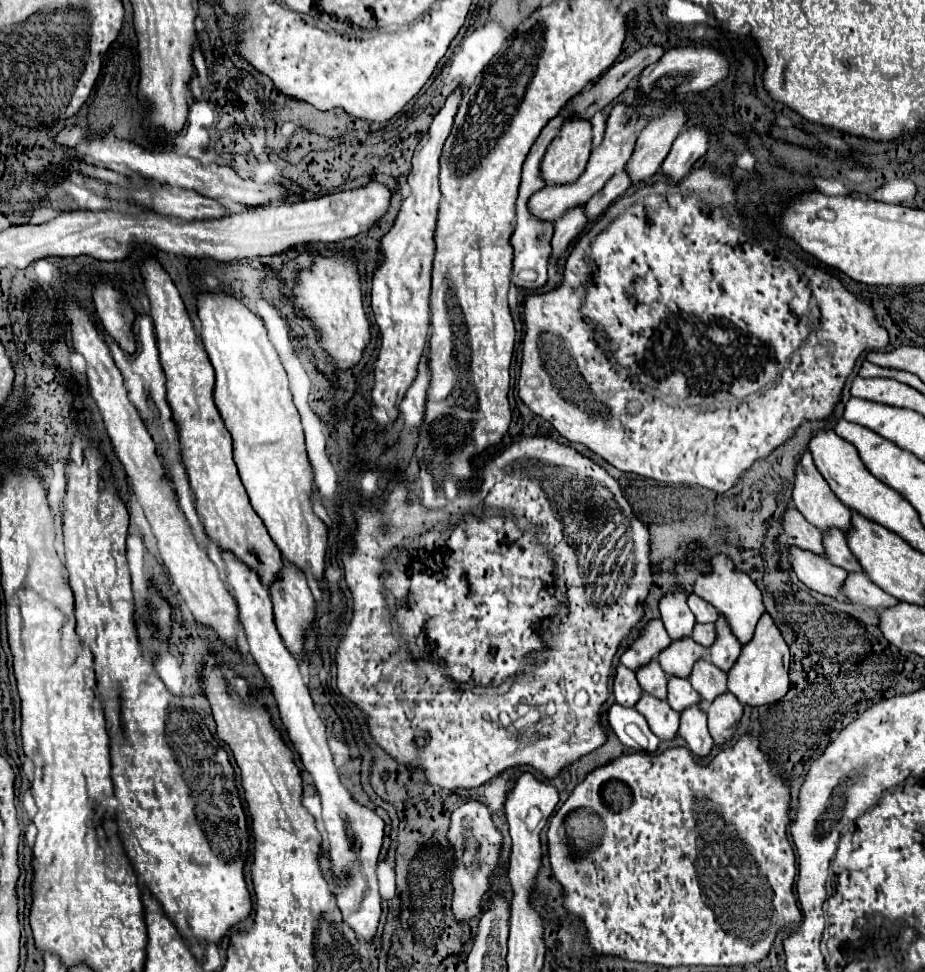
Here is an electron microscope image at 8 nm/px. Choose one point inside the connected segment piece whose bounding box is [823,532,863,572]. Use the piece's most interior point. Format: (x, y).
(838, 553)

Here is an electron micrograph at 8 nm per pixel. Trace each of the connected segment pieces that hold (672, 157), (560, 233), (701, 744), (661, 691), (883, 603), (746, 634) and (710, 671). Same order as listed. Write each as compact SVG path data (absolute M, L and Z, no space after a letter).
M691 126L687 128L675 142L671 152L667 154L661 172L679 182L683 176L689 174L693 164L707 152L709 148L709 132L703 126Z
M575 206L569 208L557 222L555 222L555 234L551 240L553 246L553 262L559 258L559 254L563 254L567 250L567 246L571 244L573 238L577 238L577 234L581 234L581 230L587 228L587 216L585 216L585 206Z
M691 706L681 714L679 736L685 740L687 750L697 758L705 758L711 754L713 740L707 732L707 714L699 706Z
M657 660L647 664L645 668L639 668L637 680L639 680L639 686L643 688L643 692L657 696L659 700L667 698L667 674L663 672L663 668L659 668Z
M849 574L849 578L845 582L847 582L847 584L843 584L845 596L851 602L861 604L865 608L885 610L899 602L899 600L895 600L895 596L883 592L875 582L871 582L867 574Z
M715 556L711 560L711 570L713 570L711 574L697 578L697 582L693 586L693 592L699 598L703 598L705 602L709 602L711 606L715 606L715 610L725 618L725 622L731 628L733 636L741 644L747 644L751 640L753 632L755 632L757 620L765 612L763 602L761 602L761 592L745 572L741 572L733 566L733 562L727 556Z
M699 660L695 664L689 682L705 702L713 702L719 694L727 692L727 674L723 674L709 660Z

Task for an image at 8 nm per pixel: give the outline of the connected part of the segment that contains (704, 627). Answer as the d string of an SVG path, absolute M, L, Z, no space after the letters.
M695 624L691 638L693 638L697 644L709 648L709 646L715 642L715 638L717 638L715 626L713 626L713 624Z

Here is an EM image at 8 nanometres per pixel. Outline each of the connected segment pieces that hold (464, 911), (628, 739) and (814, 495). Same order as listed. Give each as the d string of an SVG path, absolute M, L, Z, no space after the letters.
M469 800L451 812L451 824L447 830L447 844L453 848L455 864L451 876L467 876L467 880L451 880L453 898L451 912L457 922L469 922L483 910L483 896L493 894L493 880L499 874L499 854L503 846L503 834L491 820L491 812L479 800Z
M613 704L609 708L607 720L621 744L627 748L649 754L659 748L659 738L649 730L647 720L635 708L621 708L619 704Z
M805 452L797 470L795 470L795 488L793 488L793 504L795 508L805 516L807 522L811 522L821 532L829 532L831 528L841 530L847 534L851 530L851 510L841 504L841 500L831 492L827 480L823 480L821 472L815 468L811 452Z

